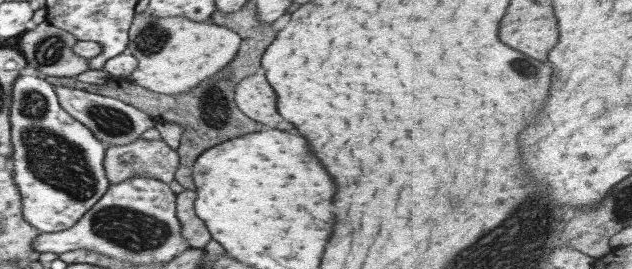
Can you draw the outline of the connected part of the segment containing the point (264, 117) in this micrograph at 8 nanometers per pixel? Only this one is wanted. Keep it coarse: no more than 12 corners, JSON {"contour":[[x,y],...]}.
{"contour":[[266,76],[243,78],[235,104],[247,117],[273,129],[295,131],[277,113]]}

